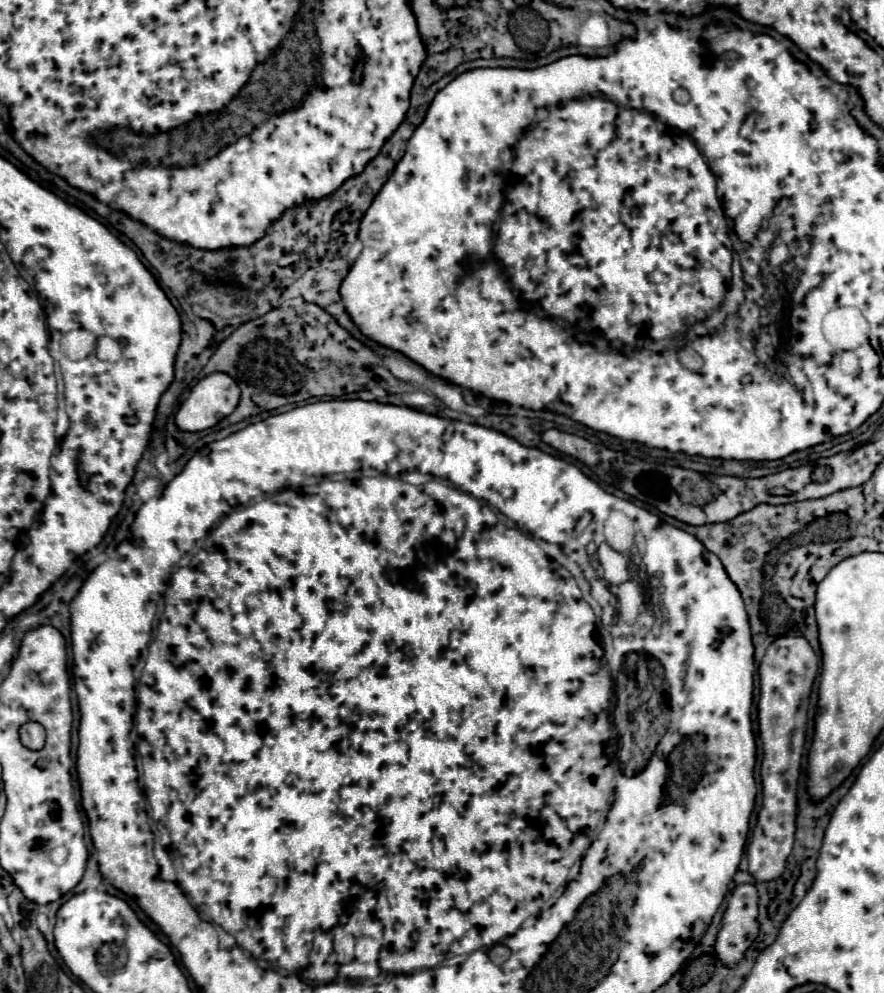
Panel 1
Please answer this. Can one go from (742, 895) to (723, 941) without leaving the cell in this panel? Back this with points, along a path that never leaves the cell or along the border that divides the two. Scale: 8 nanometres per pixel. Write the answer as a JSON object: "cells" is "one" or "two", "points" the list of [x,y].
{"cells":"one","points":[[737,915]]}

